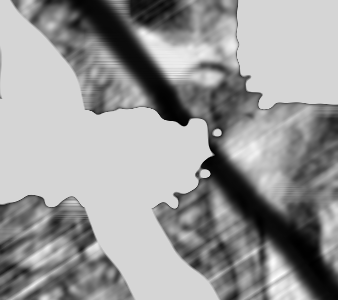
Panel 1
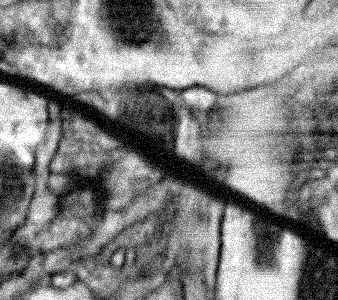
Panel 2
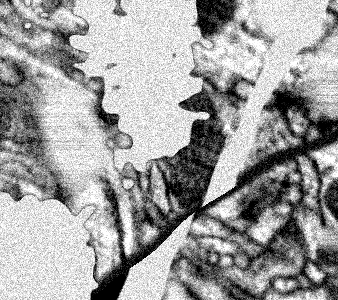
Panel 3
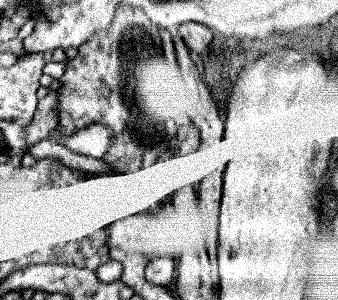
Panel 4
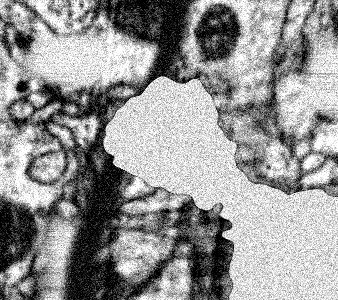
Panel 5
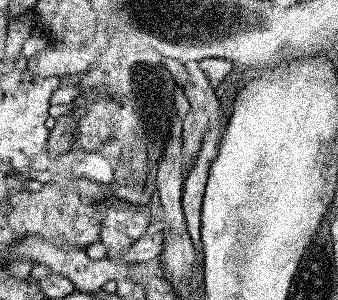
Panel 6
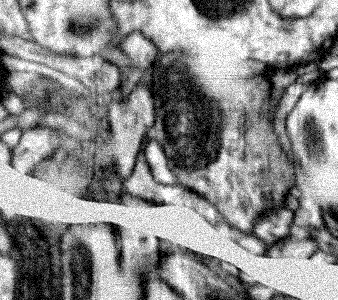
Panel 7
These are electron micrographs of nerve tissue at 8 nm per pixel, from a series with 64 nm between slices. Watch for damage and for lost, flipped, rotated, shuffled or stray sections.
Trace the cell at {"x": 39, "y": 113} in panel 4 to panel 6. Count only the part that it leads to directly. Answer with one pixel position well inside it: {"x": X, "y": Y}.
{"x": 63, "y": 133}

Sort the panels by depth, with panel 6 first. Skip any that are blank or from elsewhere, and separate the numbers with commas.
6, 4, 1, 2, 3, 7, 5

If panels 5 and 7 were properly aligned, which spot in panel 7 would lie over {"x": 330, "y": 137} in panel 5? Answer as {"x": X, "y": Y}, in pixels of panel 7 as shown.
{"x": 0, "y": 114}

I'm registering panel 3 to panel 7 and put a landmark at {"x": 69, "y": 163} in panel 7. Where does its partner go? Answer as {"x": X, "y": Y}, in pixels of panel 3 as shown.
{"x": 62, "y": 189}

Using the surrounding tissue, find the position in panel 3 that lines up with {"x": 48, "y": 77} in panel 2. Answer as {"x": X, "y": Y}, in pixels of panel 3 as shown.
{"x": 302, "y": 76}

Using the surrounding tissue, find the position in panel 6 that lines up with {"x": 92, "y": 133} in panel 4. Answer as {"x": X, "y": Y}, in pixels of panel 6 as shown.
{"x": 101, "y": 154}

